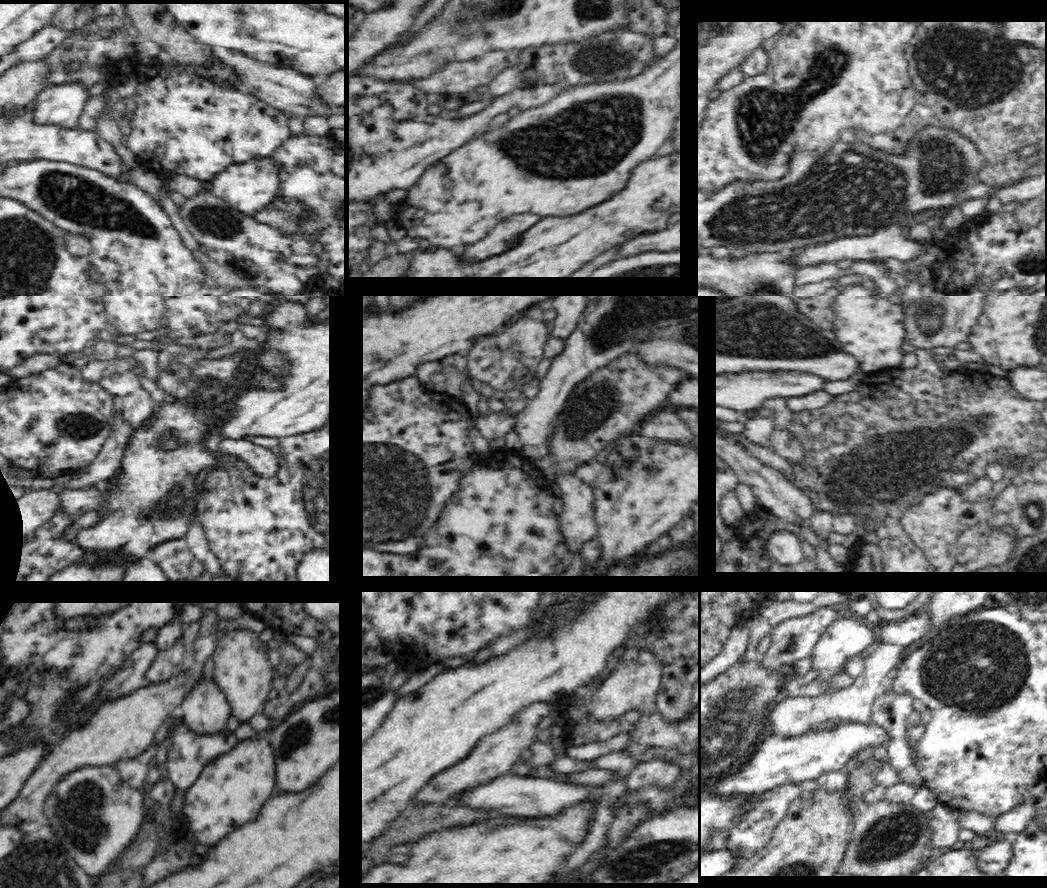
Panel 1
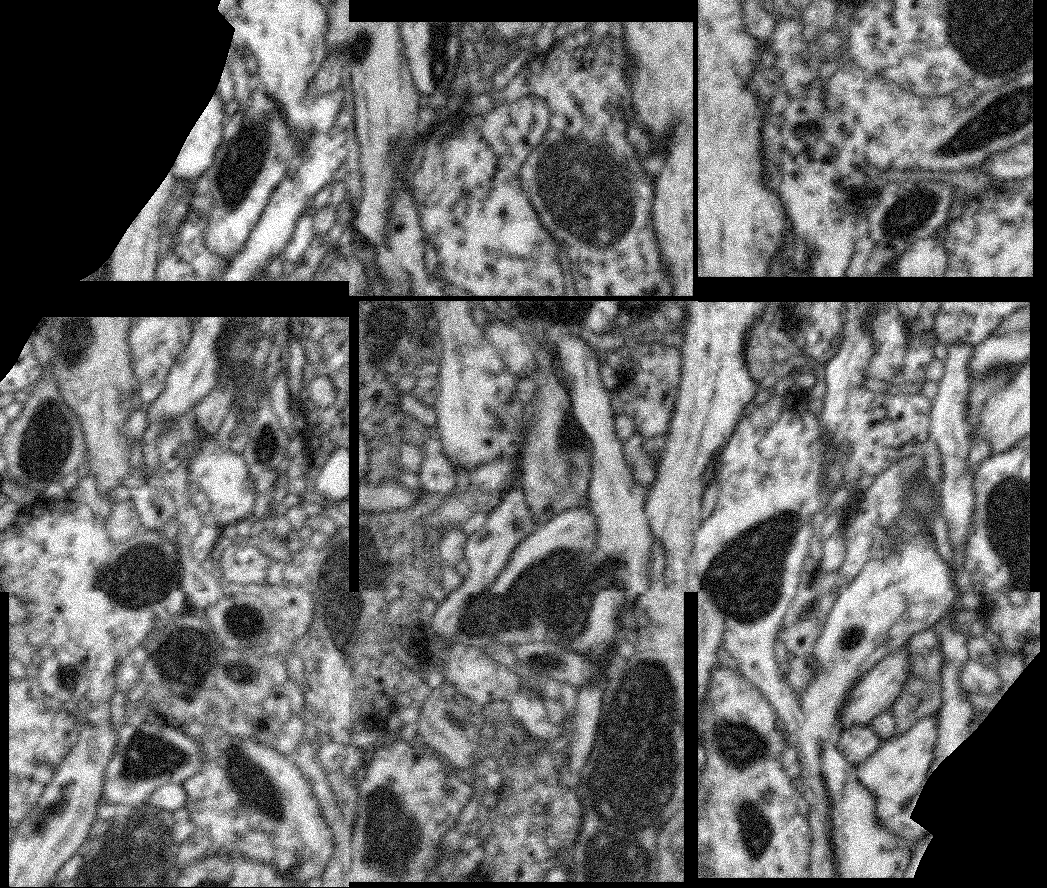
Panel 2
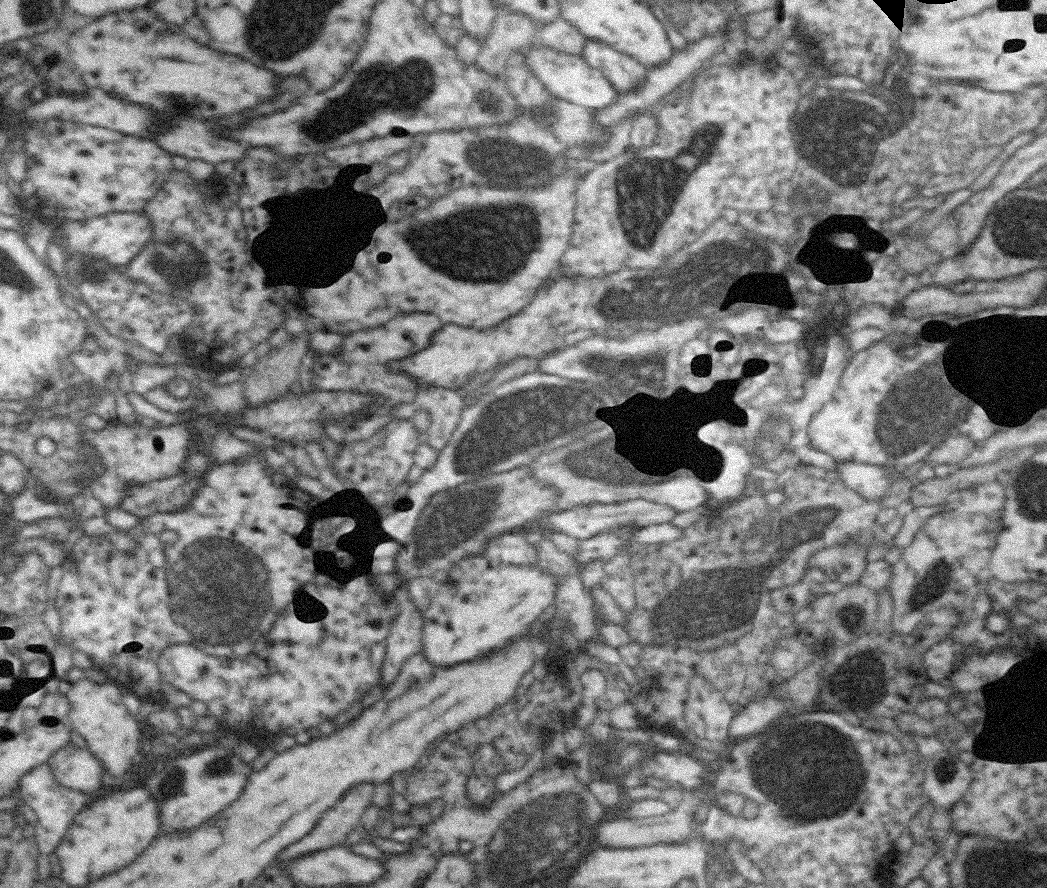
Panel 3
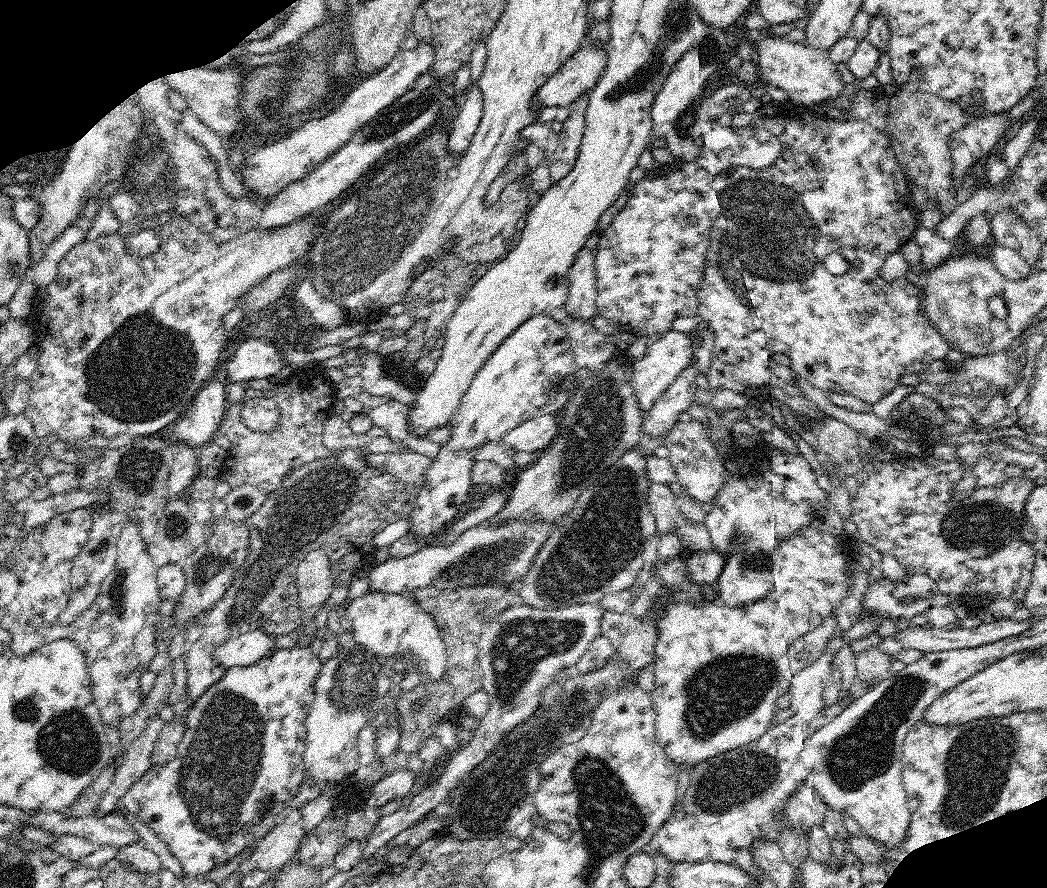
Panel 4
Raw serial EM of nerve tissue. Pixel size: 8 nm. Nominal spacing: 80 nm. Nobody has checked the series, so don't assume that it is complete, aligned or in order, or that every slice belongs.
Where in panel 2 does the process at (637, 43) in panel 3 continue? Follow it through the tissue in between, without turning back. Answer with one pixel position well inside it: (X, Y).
(896, 773)

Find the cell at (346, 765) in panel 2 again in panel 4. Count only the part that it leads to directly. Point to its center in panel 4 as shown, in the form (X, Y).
(245, 649)

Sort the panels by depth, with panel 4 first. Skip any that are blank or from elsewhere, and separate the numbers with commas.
4, 3, 1, 2

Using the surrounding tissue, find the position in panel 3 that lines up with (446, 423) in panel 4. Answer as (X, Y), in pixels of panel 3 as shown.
(561, 609)

